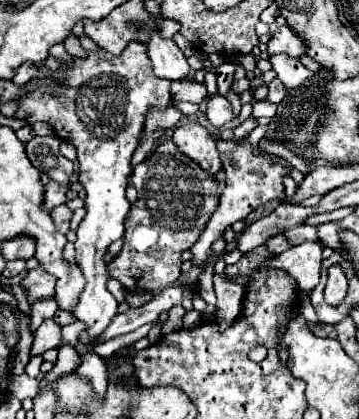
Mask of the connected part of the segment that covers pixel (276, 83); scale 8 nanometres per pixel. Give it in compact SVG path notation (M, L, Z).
M272 79L268 85L268 101L280 103L287 95L287 90L279 79Z

